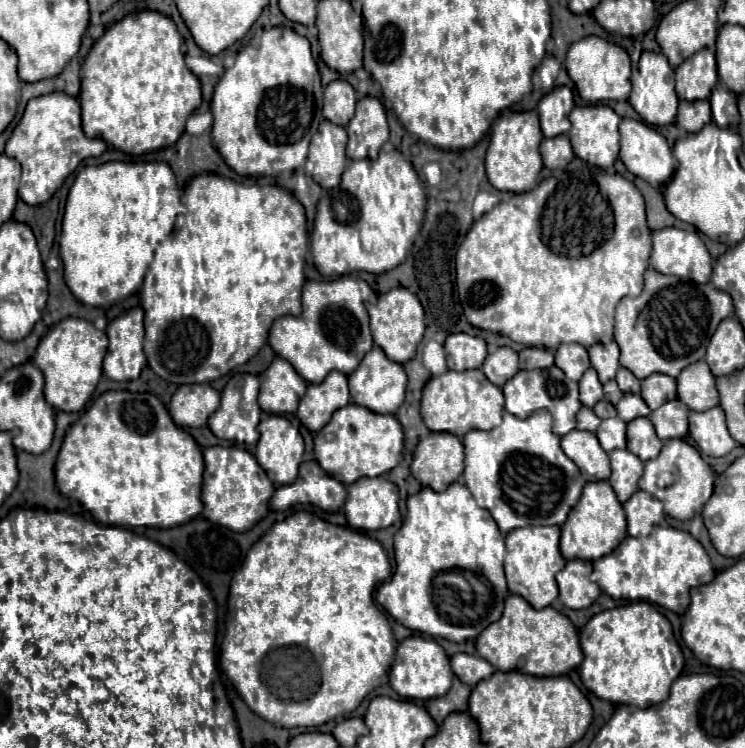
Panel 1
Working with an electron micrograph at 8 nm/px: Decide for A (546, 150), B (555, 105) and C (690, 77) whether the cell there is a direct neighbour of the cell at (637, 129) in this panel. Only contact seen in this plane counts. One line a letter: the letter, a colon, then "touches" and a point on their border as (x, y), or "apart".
A: apart
B: apart
C: apart

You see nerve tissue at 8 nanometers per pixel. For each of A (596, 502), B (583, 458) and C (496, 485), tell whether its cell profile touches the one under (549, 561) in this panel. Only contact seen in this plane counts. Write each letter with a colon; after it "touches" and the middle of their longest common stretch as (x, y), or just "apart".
A: touches (559, 543)
B: apart
C: touches (534, 525)

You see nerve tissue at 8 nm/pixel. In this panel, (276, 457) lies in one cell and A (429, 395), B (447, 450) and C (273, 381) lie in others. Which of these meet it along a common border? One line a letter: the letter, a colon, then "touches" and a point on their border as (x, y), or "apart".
A: apart
B: apart
C: touches (274, 413)

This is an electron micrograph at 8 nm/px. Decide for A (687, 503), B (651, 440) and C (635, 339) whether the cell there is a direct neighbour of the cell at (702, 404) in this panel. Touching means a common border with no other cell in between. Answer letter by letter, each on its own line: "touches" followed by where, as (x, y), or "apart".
A: apart
B: apart
C: touches (688, 365)

